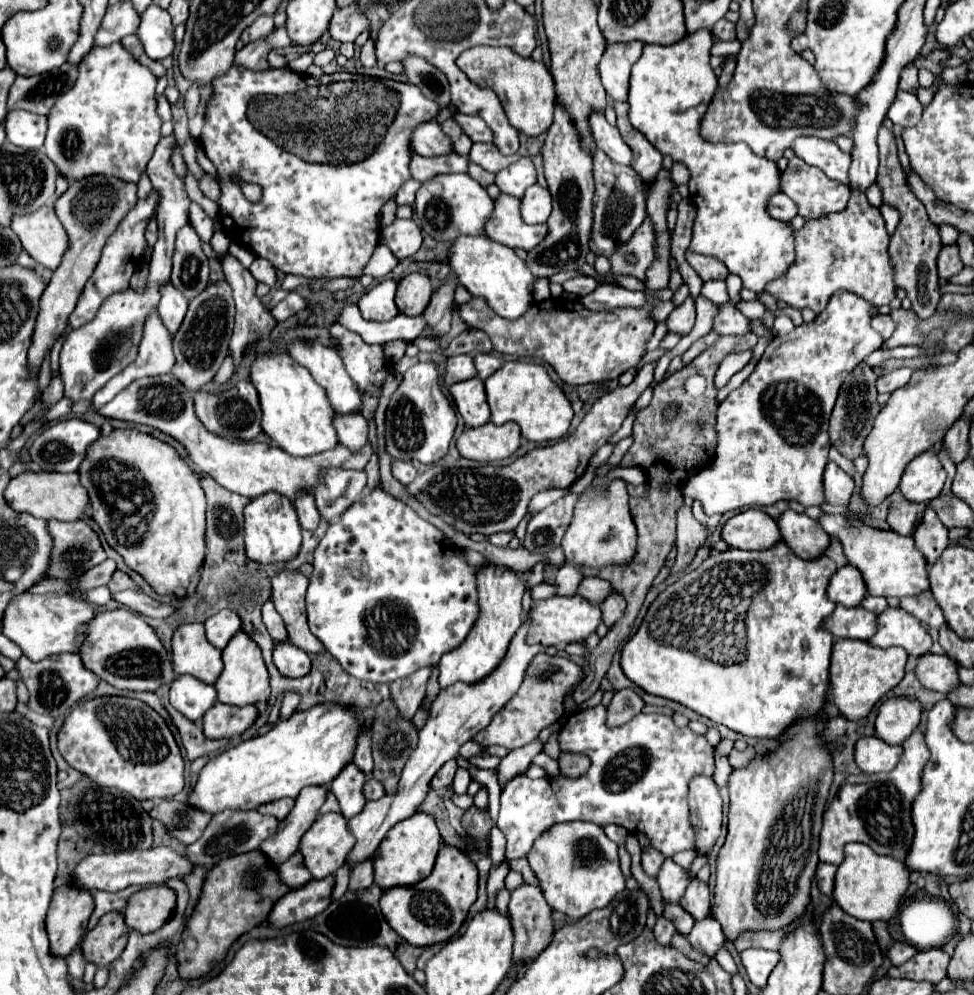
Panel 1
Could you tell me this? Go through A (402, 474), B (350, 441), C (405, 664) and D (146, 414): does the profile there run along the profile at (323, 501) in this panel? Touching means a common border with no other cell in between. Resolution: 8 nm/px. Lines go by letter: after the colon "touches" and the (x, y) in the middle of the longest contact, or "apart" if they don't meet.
A: apart
B: apart
C: touches (347, 509)
D: touches (334, 467)

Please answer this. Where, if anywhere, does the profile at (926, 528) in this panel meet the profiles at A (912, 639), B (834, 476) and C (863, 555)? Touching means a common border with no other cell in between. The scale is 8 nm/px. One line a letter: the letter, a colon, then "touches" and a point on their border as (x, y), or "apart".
A: apart
B: apart
C: touches (919, 551)

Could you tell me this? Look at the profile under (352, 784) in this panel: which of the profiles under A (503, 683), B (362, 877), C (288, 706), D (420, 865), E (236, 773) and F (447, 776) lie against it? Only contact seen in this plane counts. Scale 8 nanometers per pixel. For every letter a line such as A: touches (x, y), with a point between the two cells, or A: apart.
A: touches (358, 812)
B: apart
C: apart
D: apart
E: touches (339, 773)
F: apart

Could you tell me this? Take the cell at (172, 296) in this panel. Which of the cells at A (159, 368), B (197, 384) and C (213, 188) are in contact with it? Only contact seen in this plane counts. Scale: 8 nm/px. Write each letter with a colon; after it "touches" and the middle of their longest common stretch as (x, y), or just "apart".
A: touches (163, 324)
B: touches (182, 320)
C: apart

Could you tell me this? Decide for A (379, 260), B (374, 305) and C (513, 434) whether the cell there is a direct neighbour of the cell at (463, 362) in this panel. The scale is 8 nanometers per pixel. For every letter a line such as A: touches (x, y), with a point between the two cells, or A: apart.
A: apart
B: apart
C: apart

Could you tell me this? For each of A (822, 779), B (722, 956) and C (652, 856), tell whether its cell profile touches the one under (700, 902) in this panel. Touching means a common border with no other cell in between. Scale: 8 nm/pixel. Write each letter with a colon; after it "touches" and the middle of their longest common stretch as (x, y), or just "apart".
A: touches (711, 906)
B: apart
C: apart

